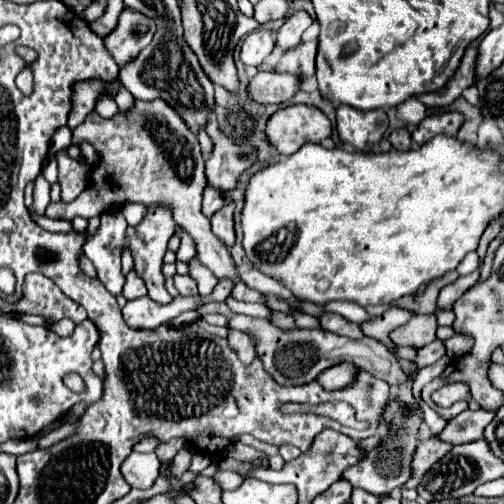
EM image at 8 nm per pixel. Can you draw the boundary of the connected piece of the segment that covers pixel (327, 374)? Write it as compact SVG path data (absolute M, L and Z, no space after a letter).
M342 362L338 366L332 366L328 370L324 370L318 380L320 384L324 384L324 388L328 390L336 390L336 388L342 388L342 386L348 386L356 376L356 366L354 364L348 364L348 362Z

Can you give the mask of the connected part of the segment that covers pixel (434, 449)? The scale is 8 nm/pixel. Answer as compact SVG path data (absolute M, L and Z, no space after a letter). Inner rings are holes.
M436 436L422 442L416 448L416 460L412 460L412 468L416 468L416 472L412 472L412 480L404 484L404 488L416 488L416 484L420 484L420 476L424 476L424 472L428 472L428 468L432 468L432 464L442 460L444 454L448 454L450 450L452 450L452 444Z

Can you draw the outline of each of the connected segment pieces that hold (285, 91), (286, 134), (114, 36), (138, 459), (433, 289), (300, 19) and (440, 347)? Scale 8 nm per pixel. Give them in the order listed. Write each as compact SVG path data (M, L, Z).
M258 72L248 86L248 94L258 104L284 104L300 90L300 78L280 72Z
M292 104L268 120L268 140L280 154L290 156L308 142L322 142L332 134L332 124L316 106Z
M124 8L118 18L118 26L104 36L104 48L116 60L118 68L132 62L150 42L156 32L156 24L136 10Z
M132 452L124 462L122 462L122 474L126 478L126 482L132 486L132 488L140 488L140 490L146 490L146 488L152 488L156 478L160 476L158 472L160 468L160 460L154 452L150 454L140 454L140 452Z
M456 271L447 272L441 278L433 281L424 294L417 295L414 293L407 295L393 301L390 305L393 307L408 309L416 313L433 313L436 308L436 301L441 288L456 281L458 277L459 274Z
M304 10L294 12L292 16L288 16L288 20L284 22L284 26L278 30L278 38L276 38L276 46L282 50L290 50L296 44L300 44L302 32L312 24L312 16Z
M434 340L434 342L418 348L418 350L416 350L416 358L414 358L412 362L416 364L416 368L424 368L424 366L434 364L436 360L440 360L444 354L446 354L444 344L442 344L440 340Z

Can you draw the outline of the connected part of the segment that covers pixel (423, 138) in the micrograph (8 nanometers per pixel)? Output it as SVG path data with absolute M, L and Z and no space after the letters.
M460 112L430 114L416 126L416 130L412 132L412 140L418 144L426 144L428 140L432 140L438 134L456 136L462 124L464 124L464 116Z

